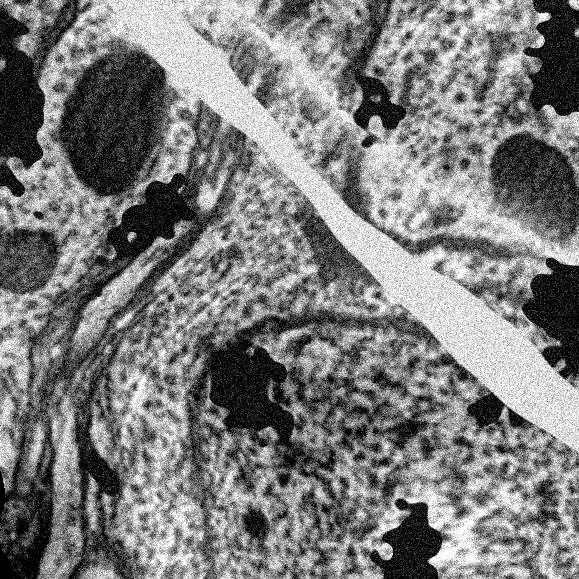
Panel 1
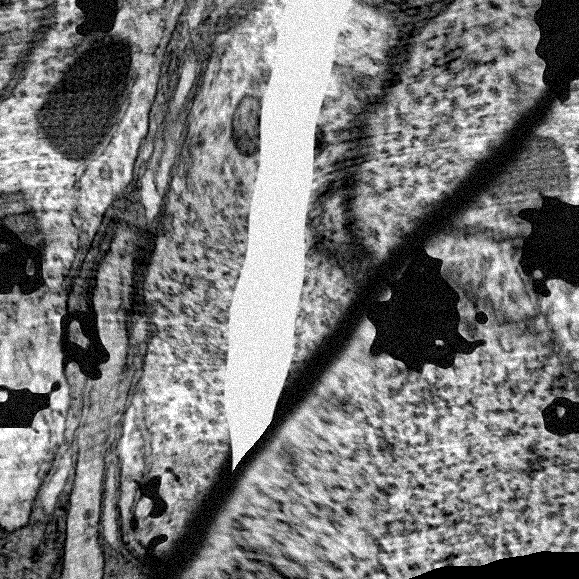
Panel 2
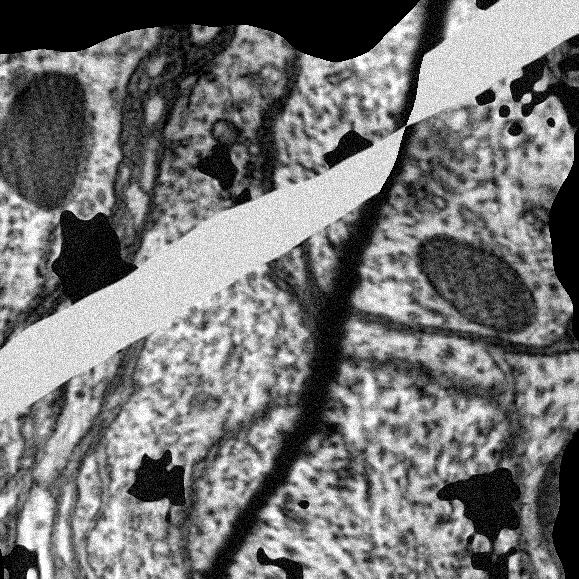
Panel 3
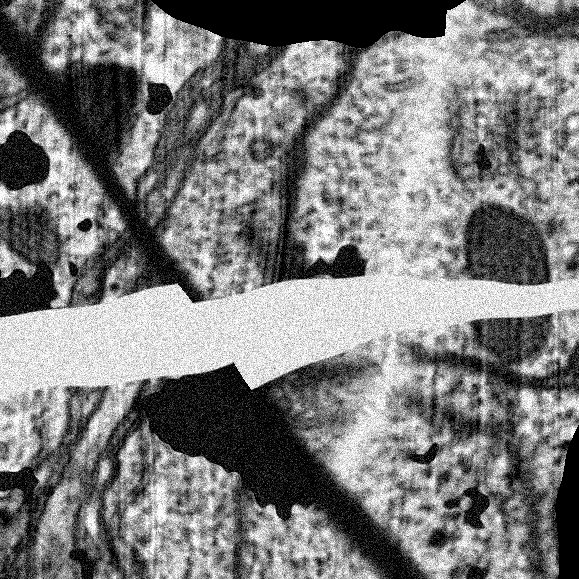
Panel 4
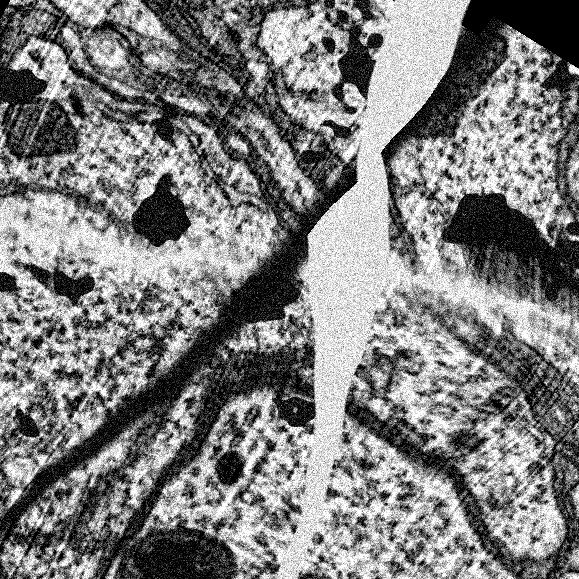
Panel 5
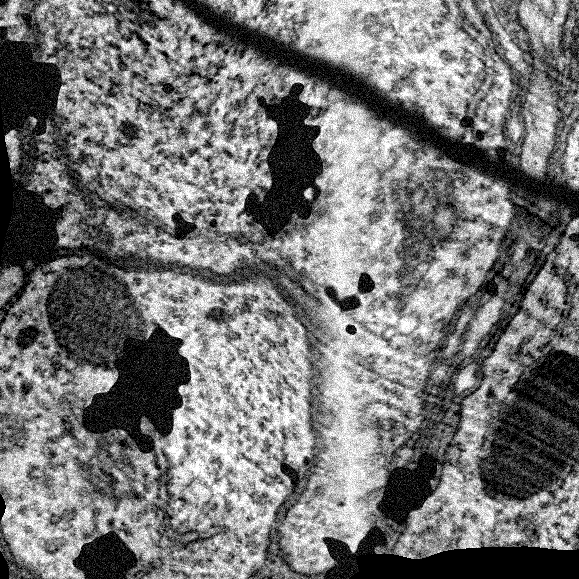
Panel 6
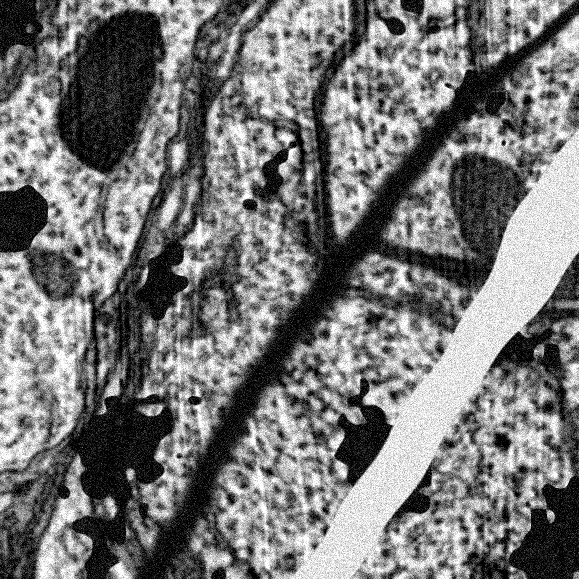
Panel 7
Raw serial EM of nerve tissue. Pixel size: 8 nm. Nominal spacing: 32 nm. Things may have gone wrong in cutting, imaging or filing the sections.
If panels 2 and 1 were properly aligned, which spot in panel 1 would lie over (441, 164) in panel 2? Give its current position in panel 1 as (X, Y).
(414, 122)

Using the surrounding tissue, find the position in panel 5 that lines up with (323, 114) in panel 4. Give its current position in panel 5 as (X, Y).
(465, 514)

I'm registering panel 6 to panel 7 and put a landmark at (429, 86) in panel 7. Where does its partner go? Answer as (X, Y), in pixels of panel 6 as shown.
(215, 467)

